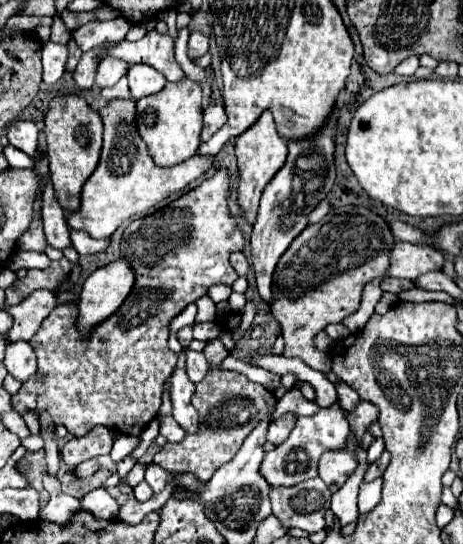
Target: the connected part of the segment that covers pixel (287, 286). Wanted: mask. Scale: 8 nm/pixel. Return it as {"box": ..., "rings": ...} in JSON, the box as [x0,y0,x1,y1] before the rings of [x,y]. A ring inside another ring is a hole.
{"box":[271,205,393,373],"rings":[[[353,205],[333,207],[321,223],[307,225],[305,233],[297,235],[297,241],[289,245],[273,273],[275,295],[271,315],[285,333],[285,357],[299,357],[322,373],[331,371],[330,355],[315,349],[313,337],[323,331],[325,325],[339,323],[359,309],[363,287],[371,279],[387,273],[393,243],[393,231],[381,215],[367,207]]]}

